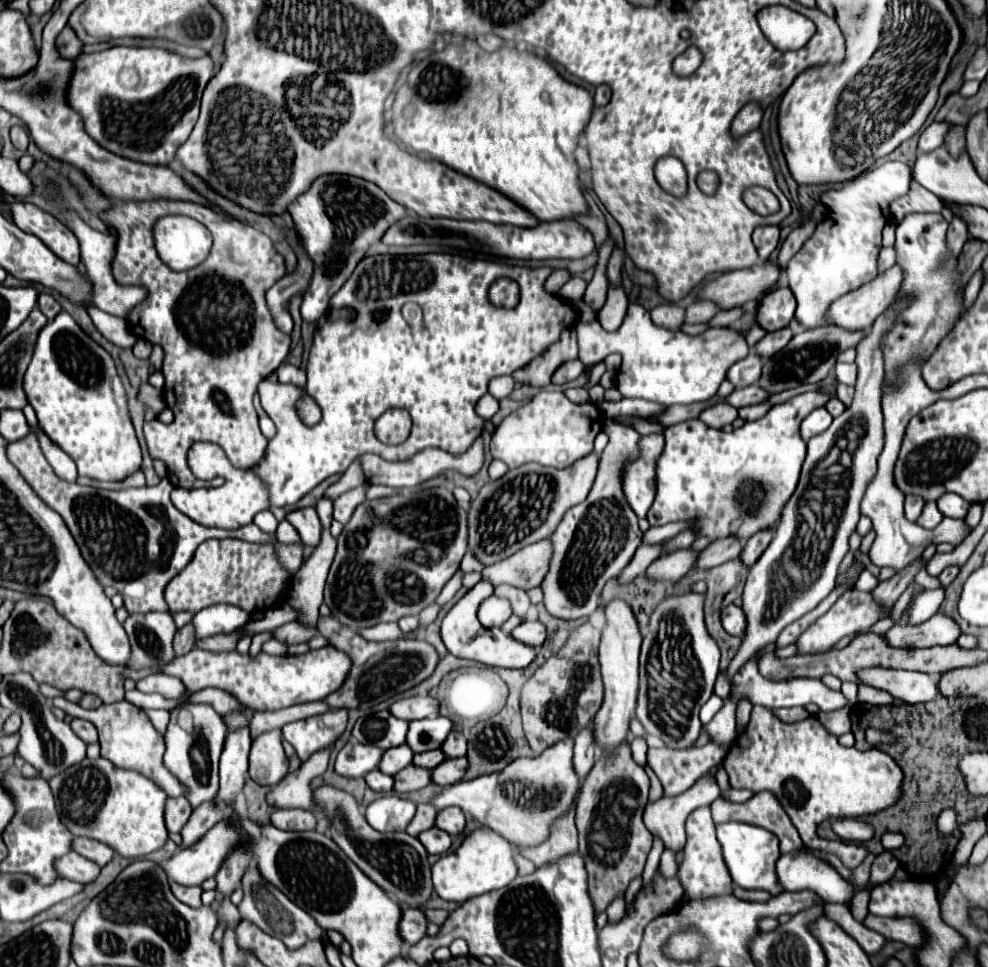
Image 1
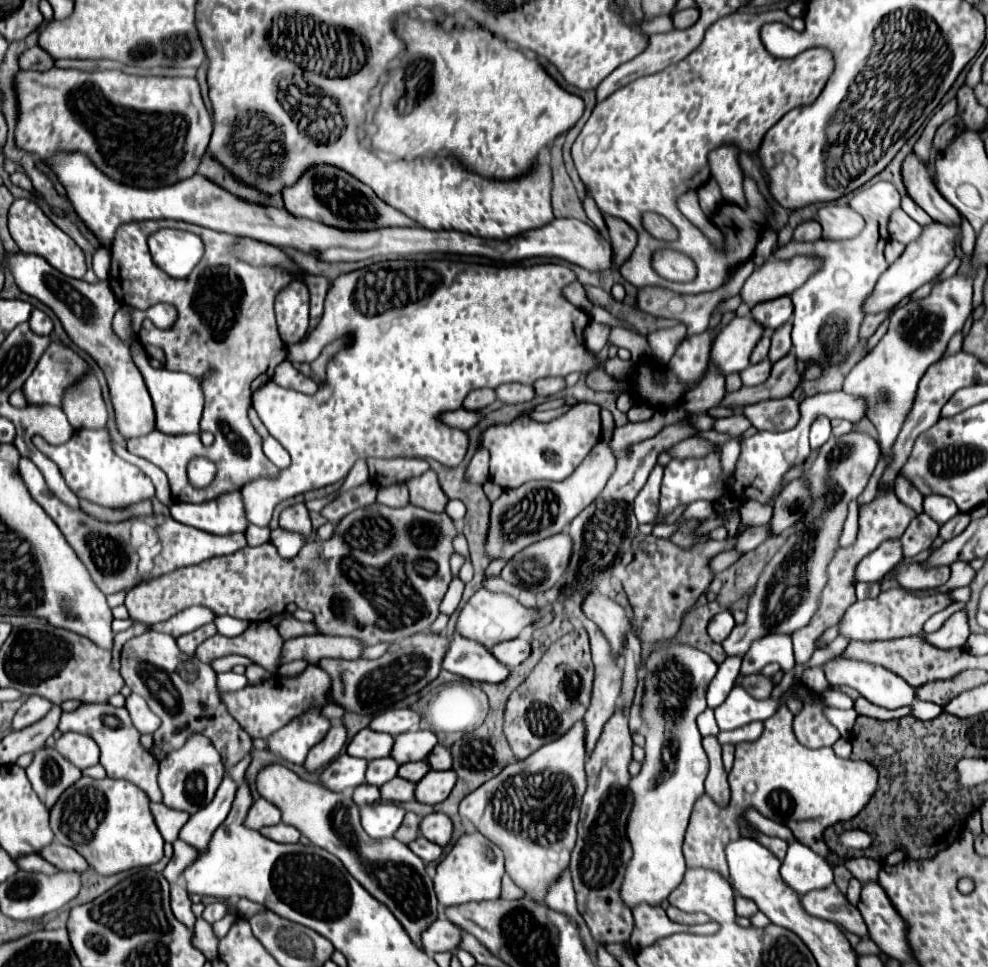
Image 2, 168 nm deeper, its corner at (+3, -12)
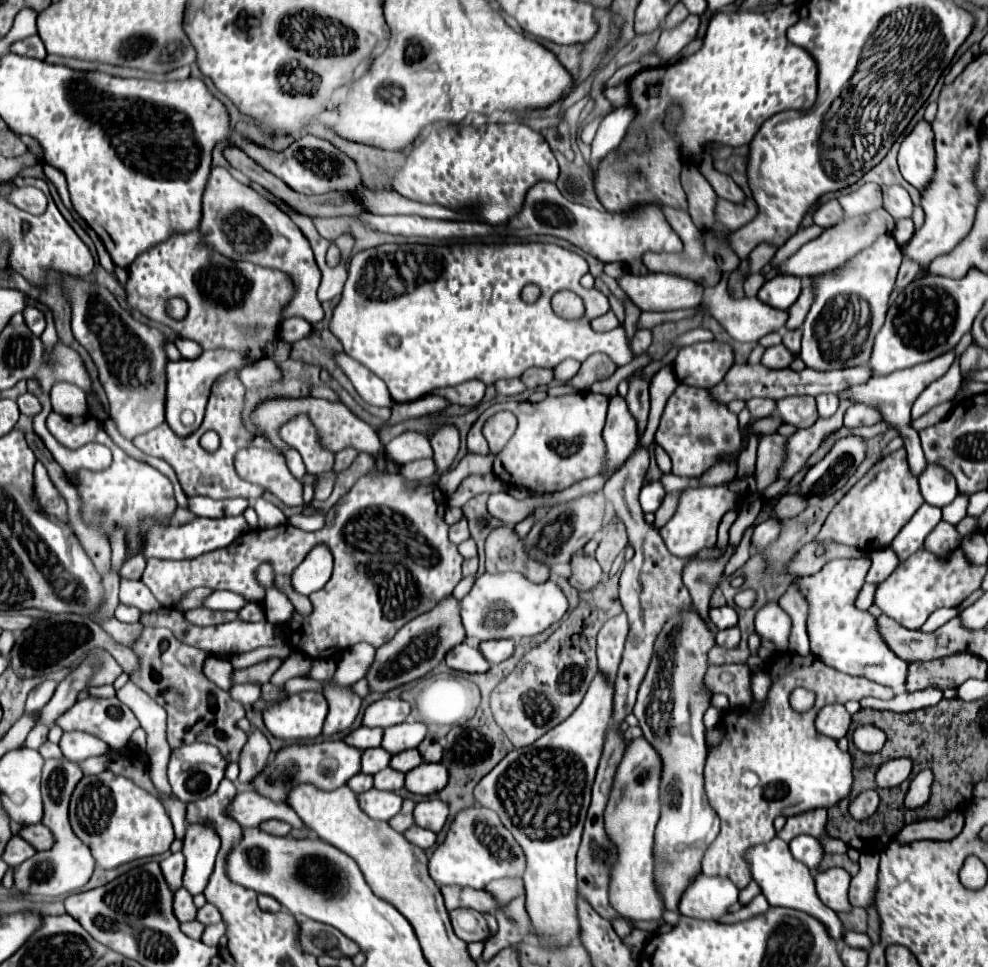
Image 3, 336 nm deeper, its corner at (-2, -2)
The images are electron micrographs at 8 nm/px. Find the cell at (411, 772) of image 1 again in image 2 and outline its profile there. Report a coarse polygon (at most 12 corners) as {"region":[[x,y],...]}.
{"region":[[393,778],[381,786],[383,802],[415,800],[415,784]]}

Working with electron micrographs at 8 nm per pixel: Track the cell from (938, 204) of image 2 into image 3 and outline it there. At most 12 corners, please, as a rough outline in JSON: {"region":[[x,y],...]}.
{"region":[[926,120],[902,140],[902,176],[922,190],[934,174]]}

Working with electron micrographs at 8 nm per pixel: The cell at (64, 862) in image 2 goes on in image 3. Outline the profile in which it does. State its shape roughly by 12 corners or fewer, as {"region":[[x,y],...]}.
{"region":[[44,824],[22,826],[18,832],[36,850],[48,850],[54,844]]}

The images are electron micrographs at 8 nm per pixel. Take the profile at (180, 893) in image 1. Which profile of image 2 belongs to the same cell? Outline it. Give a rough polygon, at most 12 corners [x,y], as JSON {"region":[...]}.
{"region":[[181,884],[171,886],[171,910],[193,928],[191,898]]}

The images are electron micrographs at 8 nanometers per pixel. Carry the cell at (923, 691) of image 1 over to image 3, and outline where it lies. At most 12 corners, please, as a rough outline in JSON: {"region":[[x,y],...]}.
{"region":[[870,558],[794,580],[810,650],[902,692],[908,664],[854,604]]}

